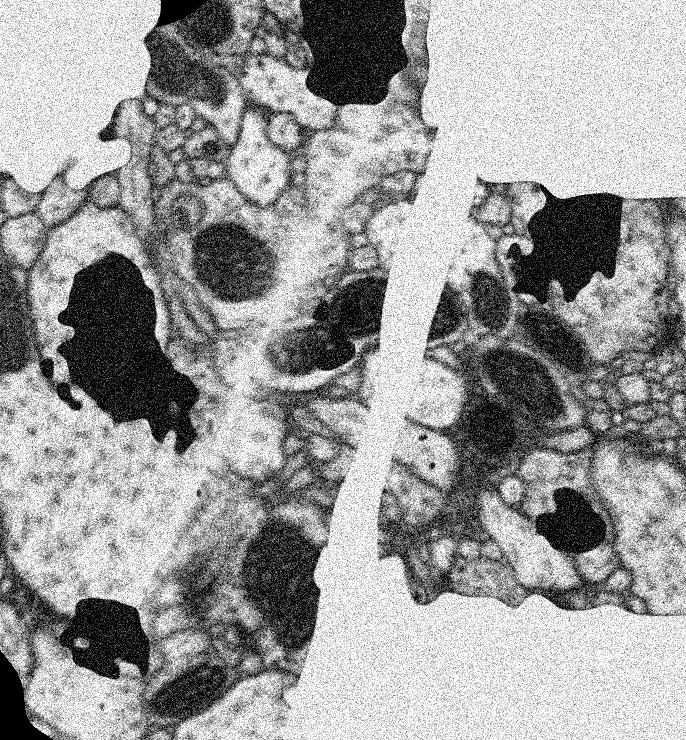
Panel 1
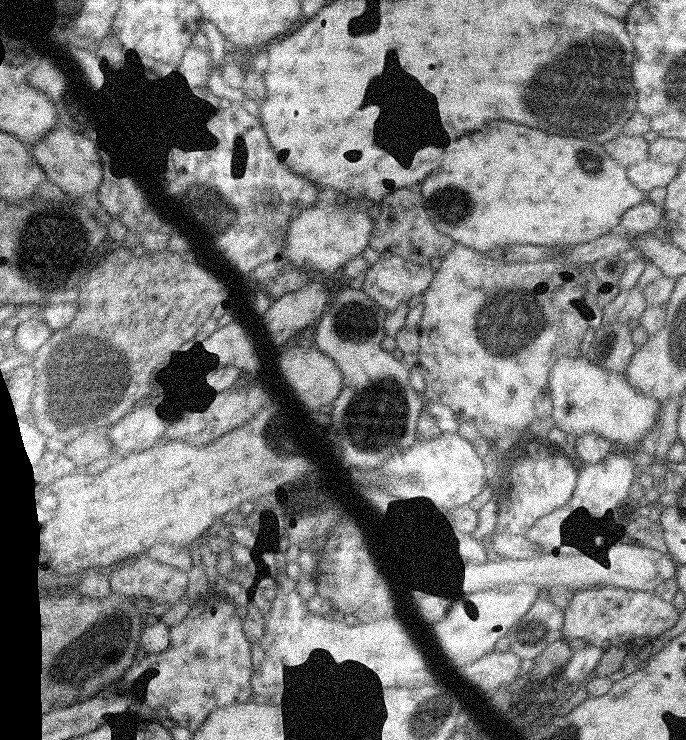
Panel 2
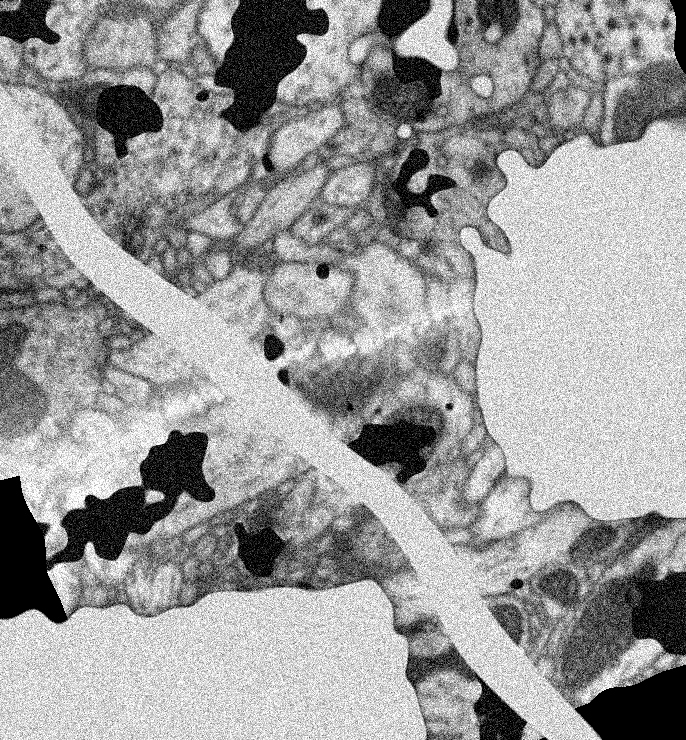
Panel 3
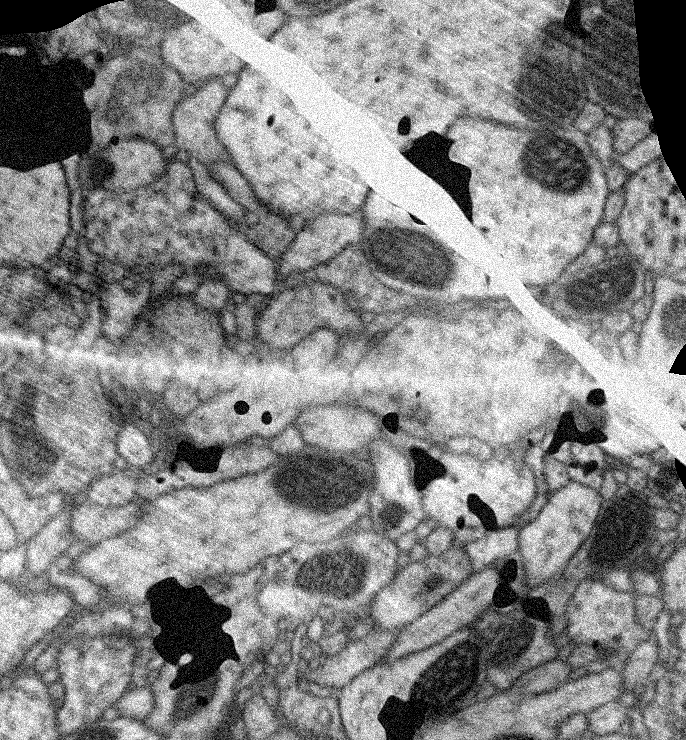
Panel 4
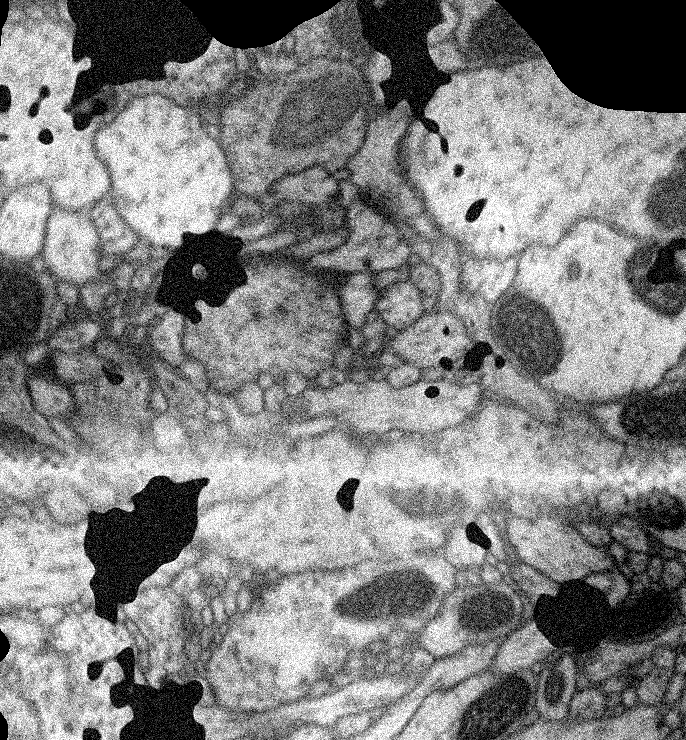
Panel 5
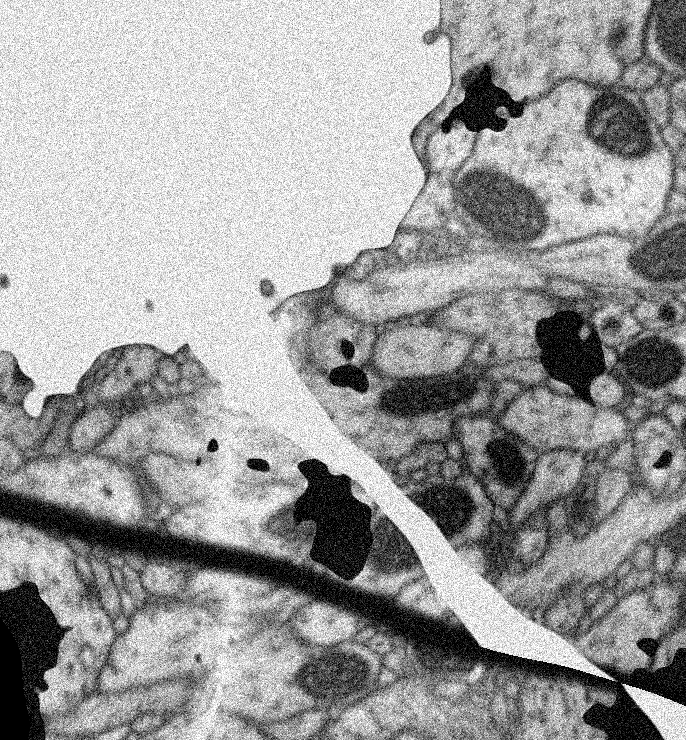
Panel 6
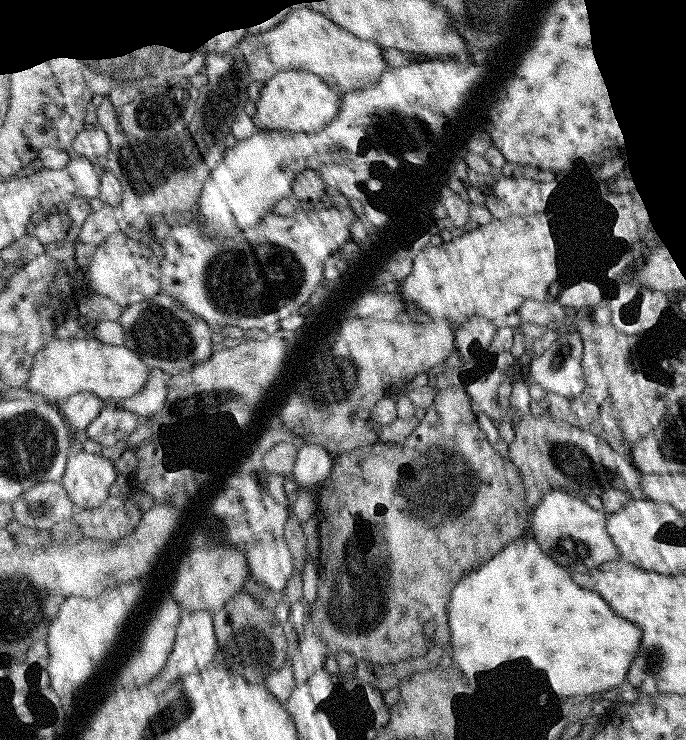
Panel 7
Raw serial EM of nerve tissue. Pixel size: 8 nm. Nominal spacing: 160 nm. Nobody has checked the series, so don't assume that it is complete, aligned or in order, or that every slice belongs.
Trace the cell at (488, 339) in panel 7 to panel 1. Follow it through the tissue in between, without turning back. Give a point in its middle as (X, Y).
(597, 561)

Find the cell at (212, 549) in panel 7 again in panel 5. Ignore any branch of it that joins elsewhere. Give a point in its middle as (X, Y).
(435, 340)

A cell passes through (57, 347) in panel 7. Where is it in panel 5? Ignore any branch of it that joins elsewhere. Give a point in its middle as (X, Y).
(554, 548)

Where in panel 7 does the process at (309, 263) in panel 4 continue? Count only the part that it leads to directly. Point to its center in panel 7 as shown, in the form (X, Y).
(195, 647)

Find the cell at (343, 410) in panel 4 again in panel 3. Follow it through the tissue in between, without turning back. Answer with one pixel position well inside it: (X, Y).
(309, 291)

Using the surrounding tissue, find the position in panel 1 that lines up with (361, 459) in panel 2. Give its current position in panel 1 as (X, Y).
(471, 300)

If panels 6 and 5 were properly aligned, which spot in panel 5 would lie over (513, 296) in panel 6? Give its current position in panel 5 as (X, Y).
(527, 429)

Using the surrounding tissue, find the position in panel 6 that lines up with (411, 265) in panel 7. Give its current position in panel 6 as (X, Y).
(172, 509)

